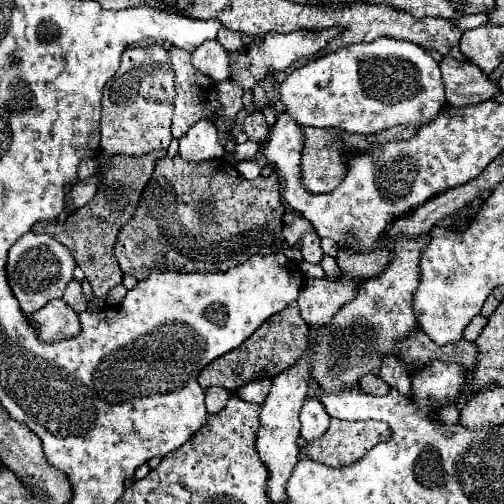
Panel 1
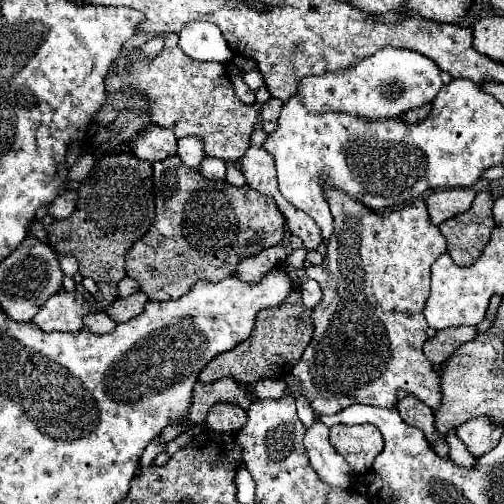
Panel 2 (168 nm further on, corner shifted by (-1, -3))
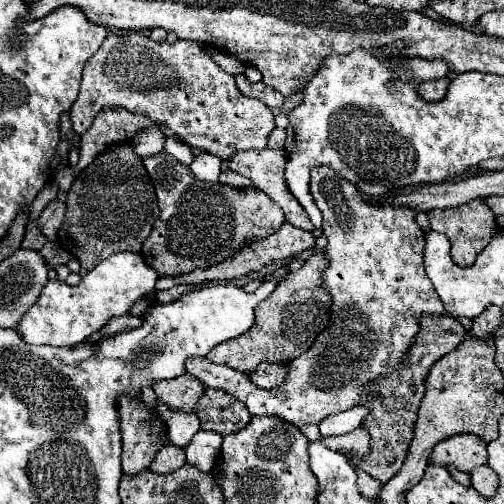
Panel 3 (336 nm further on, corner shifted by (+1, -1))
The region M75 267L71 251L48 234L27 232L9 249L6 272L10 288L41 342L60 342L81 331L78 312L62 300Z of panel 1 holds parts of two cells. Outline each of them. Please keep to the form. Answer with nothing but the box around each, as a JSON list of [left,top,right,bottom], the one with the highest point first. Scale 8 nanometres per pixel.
[[6,232,76,315],[26,299,81,342]]

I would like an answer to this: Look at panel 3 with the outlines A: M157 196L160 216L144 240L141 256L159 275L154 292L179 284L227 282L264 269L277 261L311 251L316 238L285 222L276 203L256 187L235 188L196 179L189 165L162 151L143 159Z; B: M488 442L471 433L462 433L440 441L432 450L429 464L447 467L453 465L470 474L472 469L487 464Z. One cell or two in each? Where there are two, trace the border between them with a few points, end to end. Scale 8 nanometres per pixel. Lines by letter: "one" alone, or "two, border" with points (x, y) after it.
A: two, border (285, 222), (262, 240), (255, 240), (217, 264), (194, 269), (179, 277), (159, 277)
B: one

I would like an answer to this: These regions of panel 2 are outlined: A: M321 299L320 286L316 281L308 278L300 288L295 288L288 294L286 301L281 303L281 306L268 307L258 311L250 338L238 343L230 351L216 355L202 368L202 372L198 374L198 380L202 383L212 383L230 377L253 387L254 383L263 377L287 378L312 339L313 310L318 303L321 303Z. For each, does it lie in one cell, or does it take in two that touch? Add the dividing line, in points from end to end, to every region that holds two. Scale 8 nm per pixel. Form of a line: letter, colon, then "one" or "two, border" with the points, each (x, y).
A: two, border (299, 288), (302, 304), (312, 310)

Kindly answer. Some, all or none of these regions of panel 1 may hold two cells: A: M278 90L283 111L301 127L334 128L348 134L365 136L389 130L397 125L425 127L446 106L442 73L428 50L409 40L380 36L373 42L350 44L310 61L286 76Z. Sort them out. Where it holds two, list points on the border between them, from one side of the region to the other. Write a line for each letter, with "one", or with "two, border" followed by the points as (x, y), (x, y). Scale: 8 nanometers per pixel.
A: one

